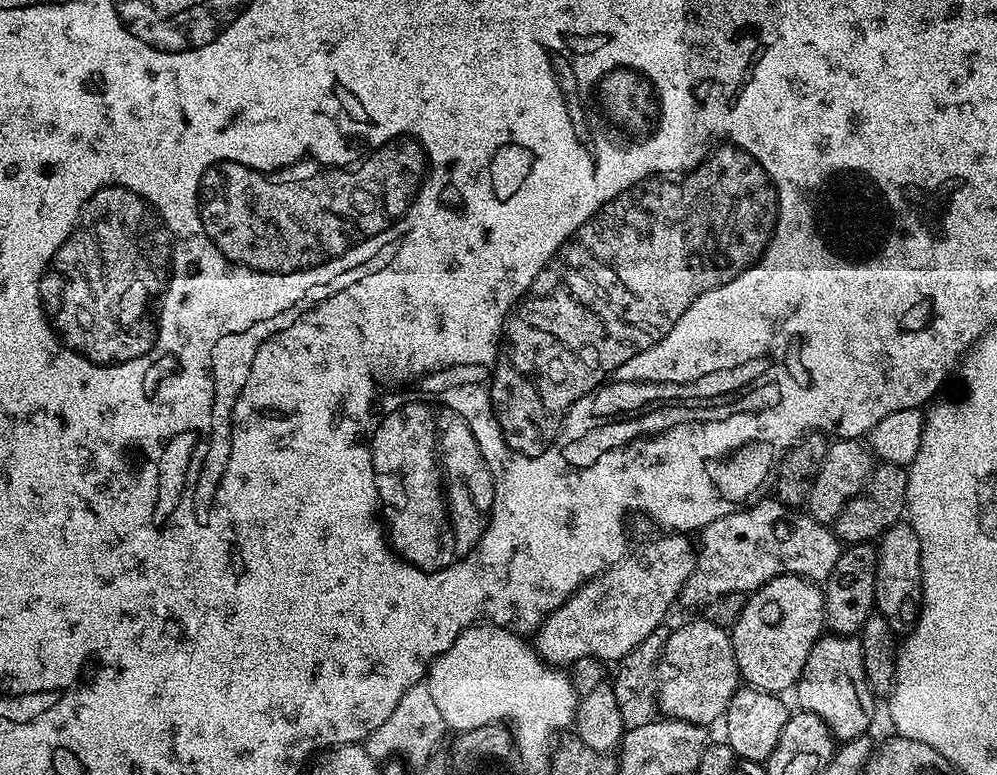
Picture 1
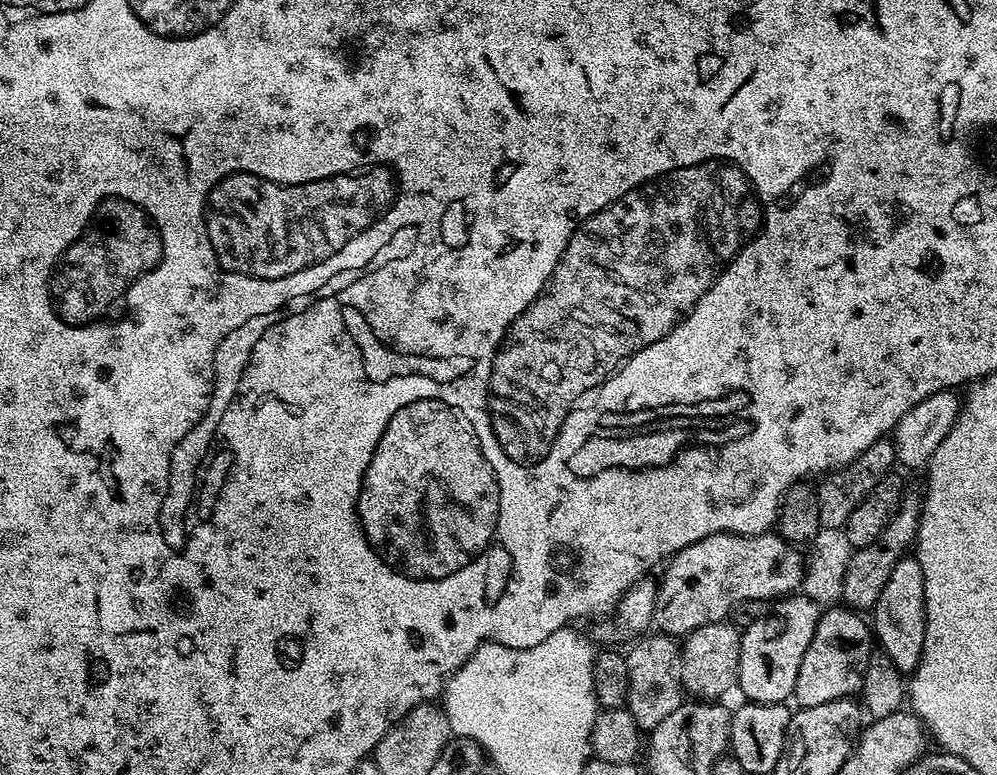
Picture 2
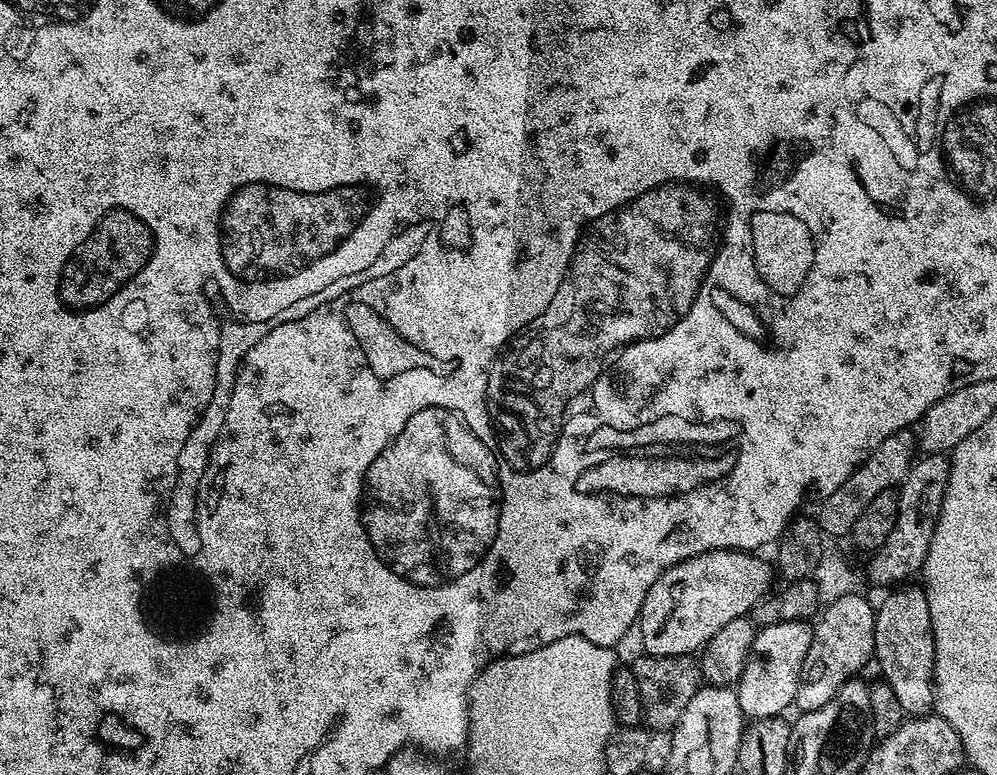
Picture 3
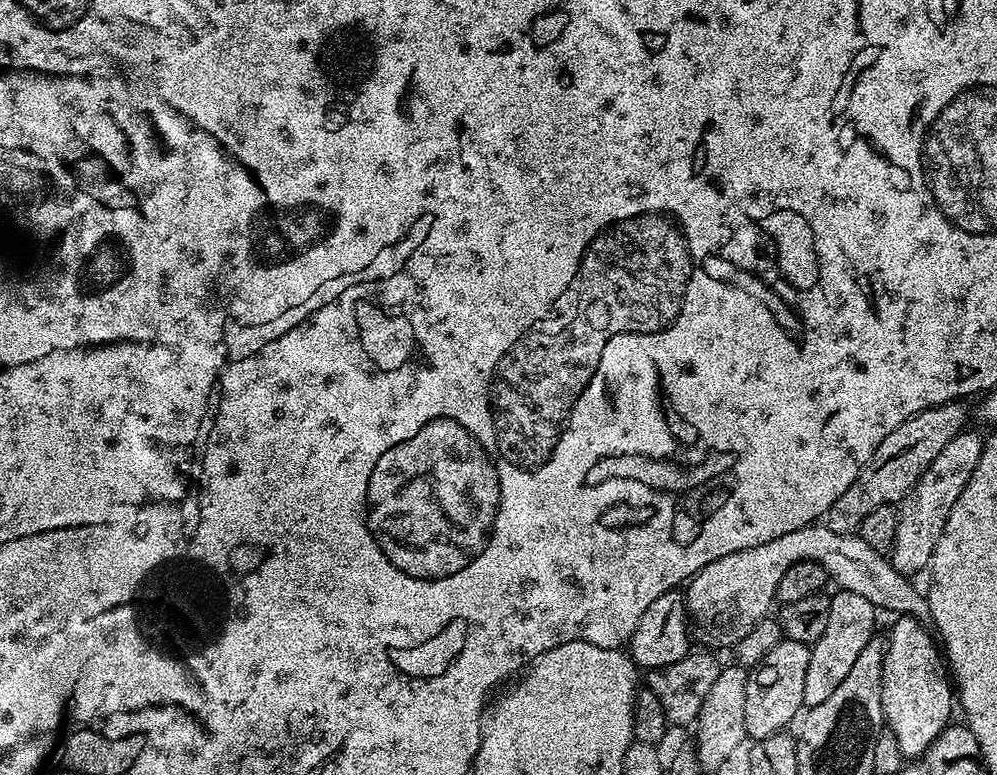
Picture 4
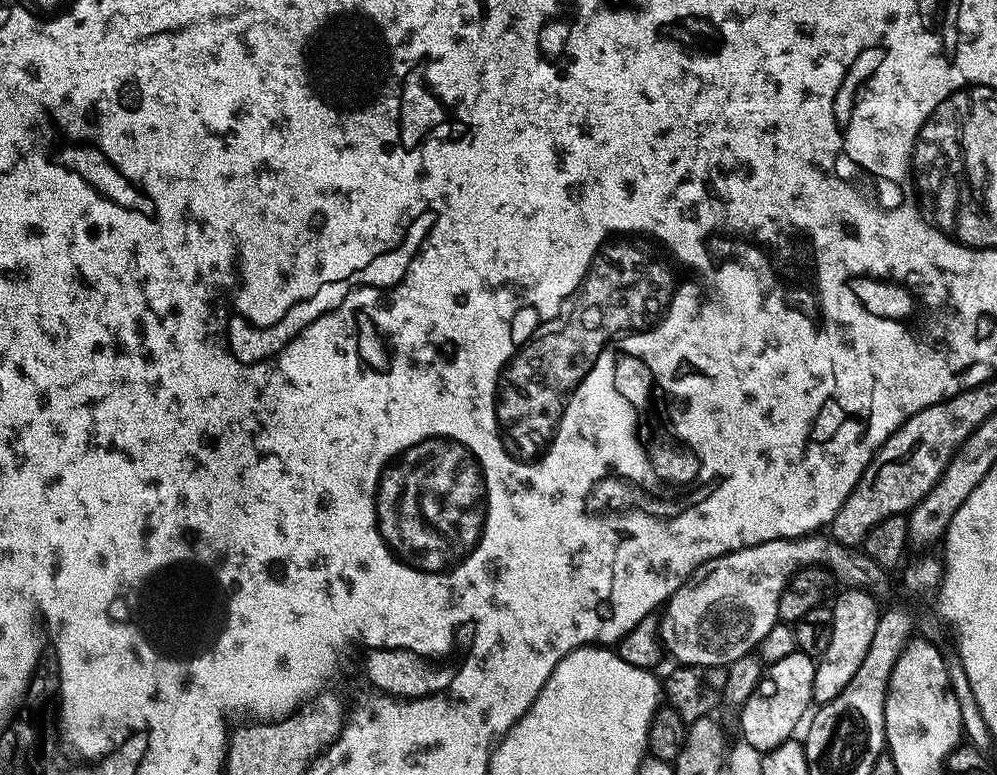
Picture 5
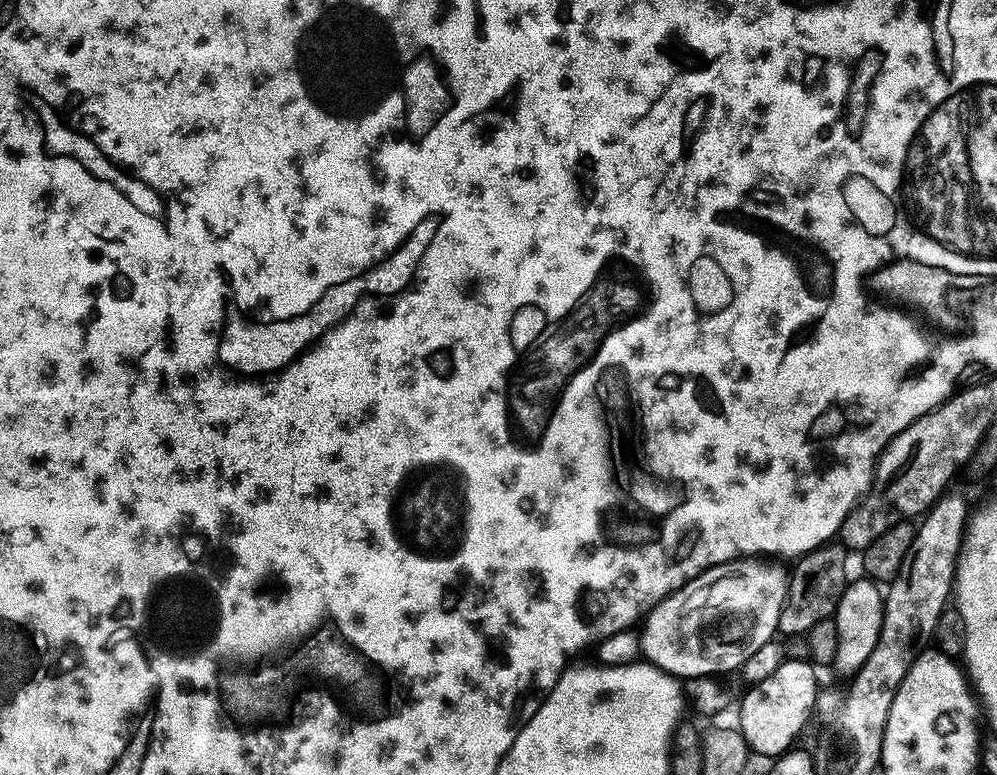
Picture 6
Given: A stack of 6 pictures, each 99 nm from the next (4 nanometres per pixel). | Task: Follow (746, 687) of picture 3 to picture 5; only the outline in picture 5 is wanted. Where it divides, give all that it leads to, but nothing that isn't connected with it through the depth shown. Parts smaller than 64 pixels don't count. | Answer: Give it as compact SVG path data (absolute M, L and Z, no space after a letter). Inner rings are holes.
M799 650L794 654L786 654L786 658L778 662L767 665L766 671L761 675L760 685L739 709L740 732L744 735L749 749L763 754L797 735L796 727L799 726L800 719L802 724L814 704L812 687L815 673L816 660Z

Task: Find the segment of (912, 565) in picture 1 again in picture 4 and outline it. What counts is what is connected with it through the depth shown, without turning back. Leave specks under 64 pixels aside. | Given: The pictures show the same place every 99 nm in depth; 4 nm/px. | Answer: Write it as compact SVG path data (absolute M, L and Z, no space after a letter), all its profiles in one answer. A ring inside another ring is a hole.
M897 615L892 621L882 662L882 710L887 731L898 738L901 753L918 758L953 719L954 684L933 633L910 615Z

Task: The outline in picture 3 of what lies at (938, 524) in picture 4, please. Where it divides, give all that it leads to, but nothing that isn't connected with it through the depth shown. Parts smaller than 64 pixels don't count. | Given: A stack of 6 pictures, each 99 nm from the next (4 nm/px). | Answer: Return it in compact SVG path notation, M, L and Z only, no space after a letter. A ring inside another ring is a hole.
M924 454L913 463L906 478L898 485L898 522L894 522L894 530L890 530L890 538L876 552L871 553L868 564L868 580L878 587L908 582L912 575L919 573L924 566L924 559L930 550L930 542L934 538L936 520L940 517L940 507L944 501L944 491L948 485L950 460L944 454Z

